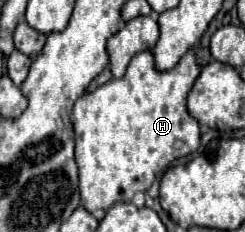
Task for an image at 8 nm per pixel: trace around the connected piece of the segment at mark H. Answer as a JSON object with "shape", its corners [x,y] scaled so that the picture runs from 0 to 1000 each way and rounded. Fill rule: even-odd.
{"shape":[[[612,211],[539,246],[514,323],[498,341],[449,341],[376,401],[343,401],[302,444],[294,530],[310,573],[310,703],[327,728],[327,841],[343,892],[384,918],[392,901],[441,901],[465,875],[531,866],[563,823],[596,823],[629,763],[669,746],[678,720],[735,677],[792,659],[816,625],[816,547],[759,478],[759,418],[816,323],[792,211],[759,220],[727,280],[694,306],[645,306],[629,289],[629,237]]]}

